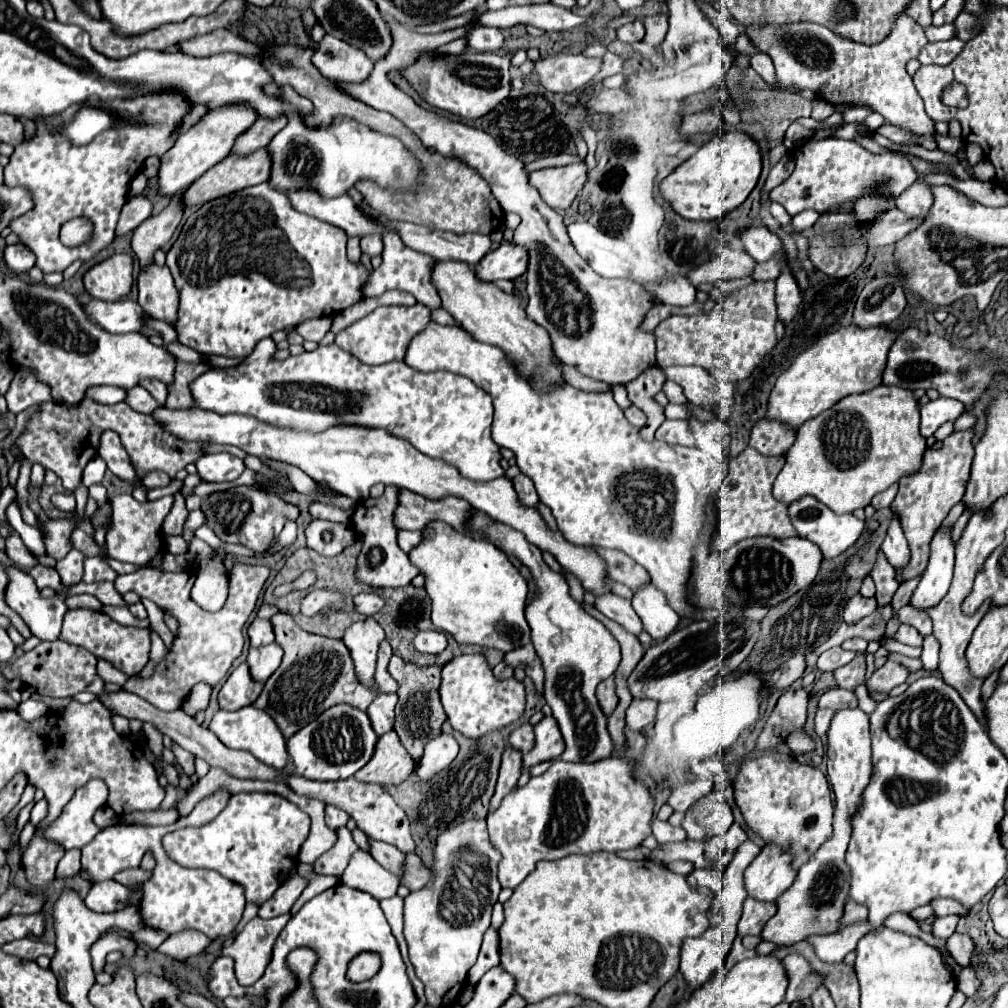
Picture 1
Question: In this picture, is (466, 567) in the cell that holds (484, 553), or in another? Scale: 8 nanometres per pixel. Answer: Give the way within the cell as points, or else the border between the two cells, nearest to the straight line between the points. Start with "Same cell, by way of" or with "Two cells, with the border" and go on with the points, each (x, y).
Same cell, by way of (475, 562)

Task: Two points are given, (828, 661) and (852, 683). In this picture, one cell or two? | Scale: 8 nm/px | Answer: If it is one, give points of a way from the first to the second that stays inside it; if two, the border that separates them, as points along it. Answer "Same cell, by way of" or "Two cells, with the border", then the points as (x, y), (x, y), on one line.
Two cells, with the border (834, 672), (835, 670), (837, 670), (837, 668), (841, 668), (841, 666), (849, 664), (851, 660), (854, 660), (858, 657), (864, 657)

